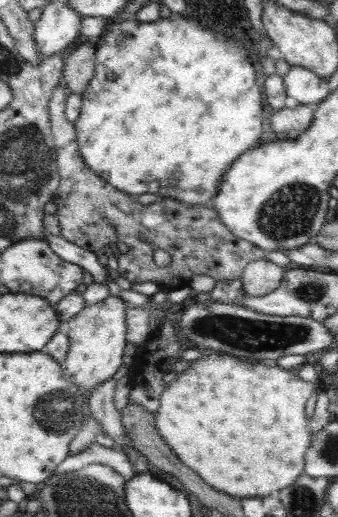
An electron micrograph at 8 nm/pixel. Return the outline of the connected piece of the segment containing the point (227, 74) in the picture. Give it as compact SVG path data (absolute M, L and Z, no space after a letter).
M184 16L158 18L154 22L114 20L108 22L95 47L95 69L88 86L81 92L81 109L74 122L77 143L84 162L107 184L126 194L156 194L159 199L173 198L189 206L213 207L212 198L218 191L222 174L242 154L256 147L256 140L262 136L262 103L260 88L256 84L256 72L250 66L246 48L236 40L226 40L210 30L204 30L196 22Z

